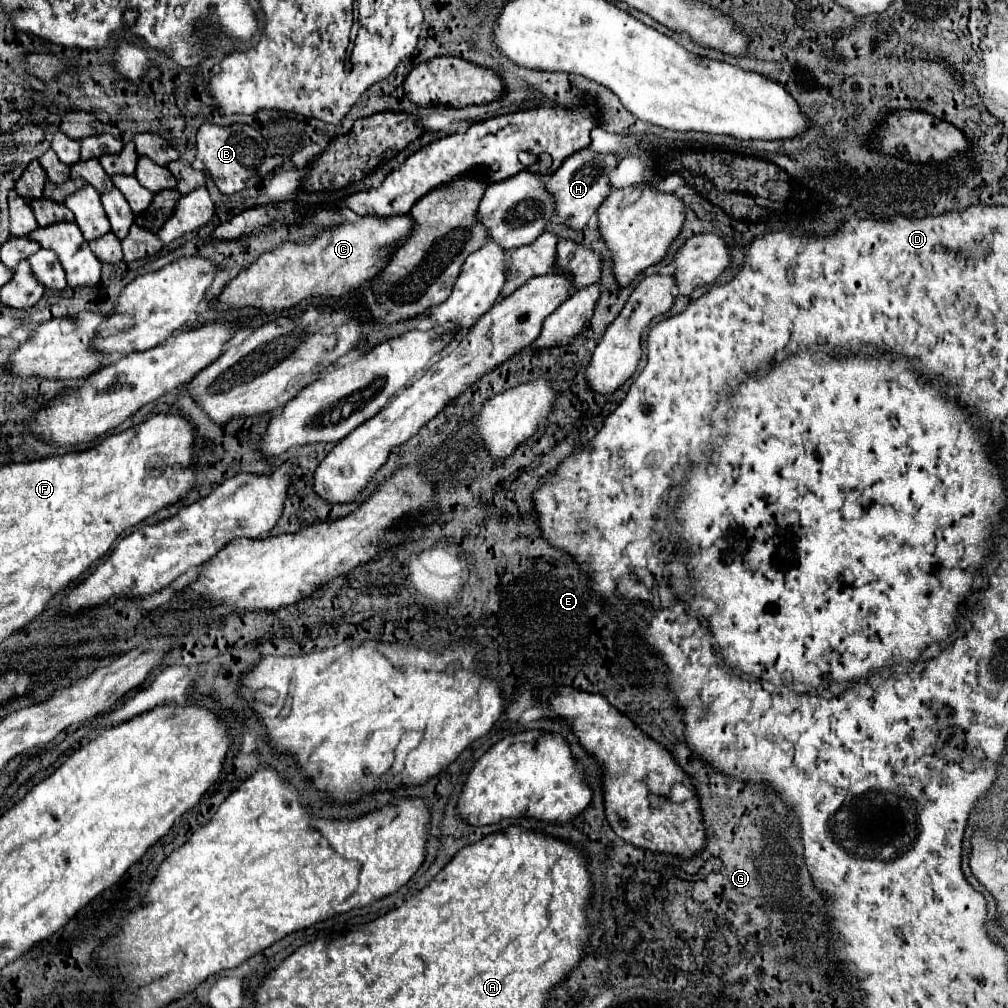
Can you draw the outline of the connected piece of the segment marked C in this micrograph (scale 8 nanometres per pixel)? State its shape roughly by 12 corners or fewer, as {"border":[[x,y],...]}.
{"border":[[410,216],[284,242],[230,280],[222,310],[288,310],[380,274]]}

